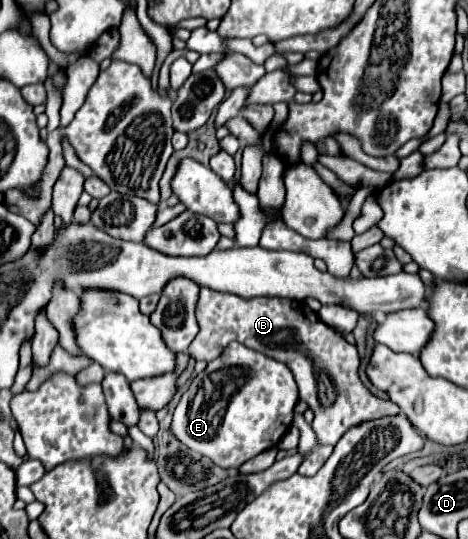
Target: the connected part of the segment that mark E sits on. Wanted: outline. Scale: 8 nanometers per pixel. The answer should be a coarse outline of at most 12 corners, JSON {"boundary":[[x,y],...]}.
{"boundary":[[241,343],[195,375],[171,435],[219,467],[293,421],[285,363]]}

